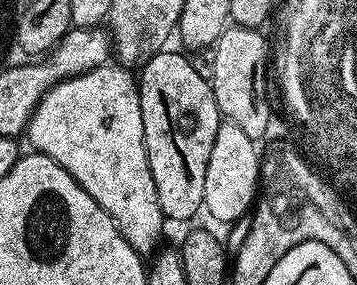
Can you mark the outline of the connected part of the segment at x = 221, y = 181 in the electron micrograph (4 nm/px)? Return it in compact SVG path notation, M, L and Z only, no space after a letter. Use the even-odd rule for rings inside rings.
M220 123L217 138L213 138L213 151L205 169L205 198L203 208L215 220L239 220L252 211L259 186L260 153L255 152L256 141L241 126Z

